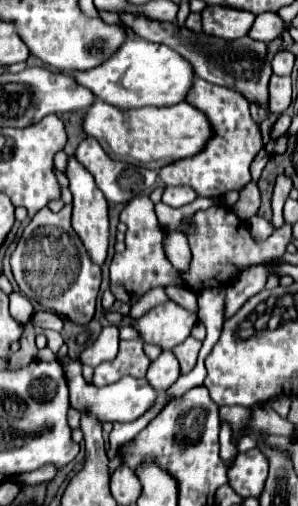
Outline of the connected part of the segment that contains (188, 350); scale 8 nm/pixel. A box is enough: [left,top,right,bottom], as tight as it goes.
[172,337,202,375]

